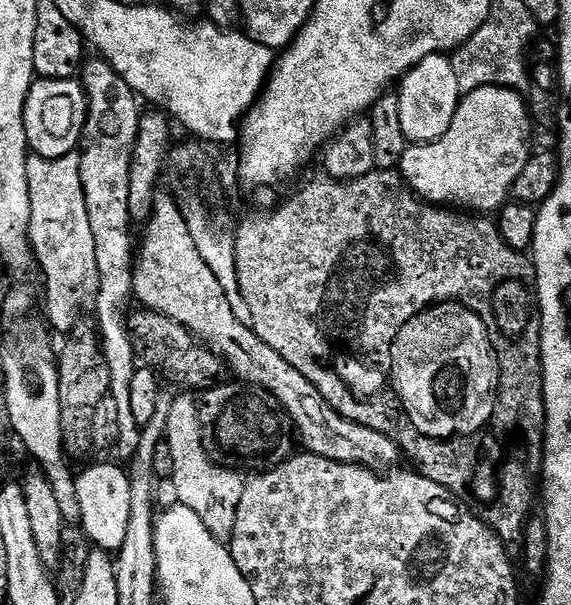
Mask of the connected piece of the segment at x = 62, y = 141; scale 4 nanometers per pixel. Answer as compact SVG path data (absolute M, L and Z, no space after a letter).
M39 78L31 86L25 104L27 140L30 149L44 158L65 157L80 145L86 128L88 96L75 78Z

